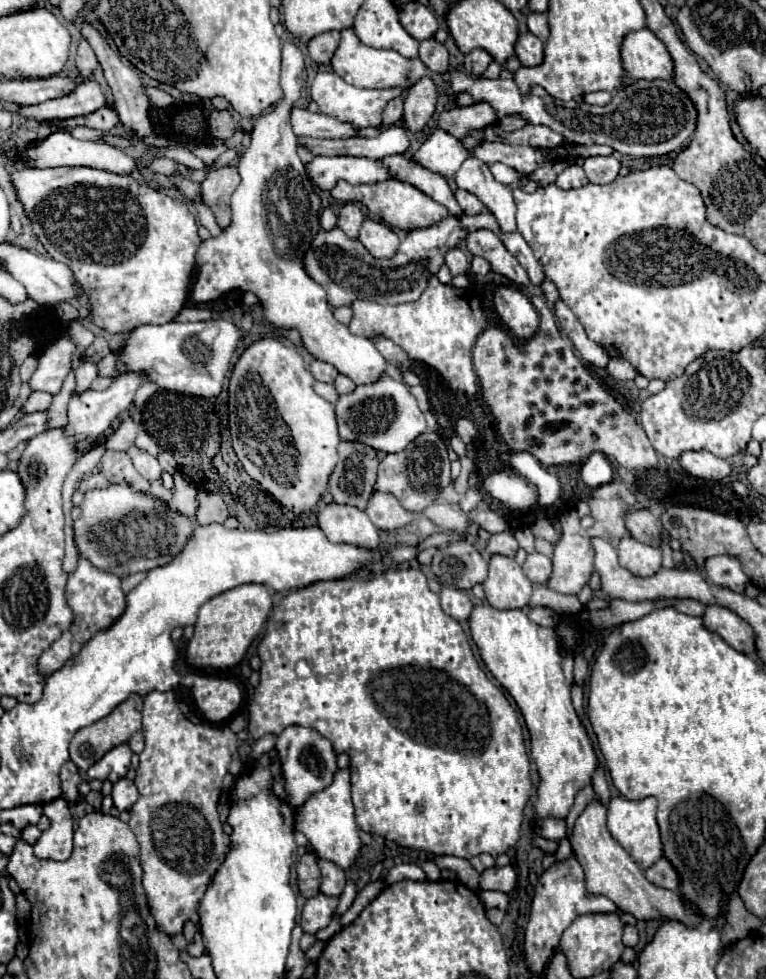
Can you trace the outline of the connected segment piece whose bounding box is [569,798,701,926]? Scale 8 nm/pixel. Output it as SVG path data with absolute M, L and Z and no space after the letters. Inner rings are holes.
M593 798L583 814L577 818L569 842L573 846L573 852L581 866L585 868L585 886L591 894L601 894L611 898L623 912L633 914L637 920L681 920L689 926L697 926L701 918L683 902L683 898L677 892L661 890L653 884L649 884L643 876L643 870L629 858L629 854L613 840L613 836L607 830L607 804ZM667 892L667 894L665 894Z

